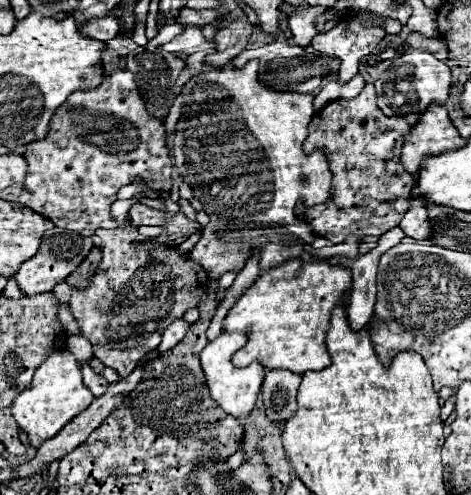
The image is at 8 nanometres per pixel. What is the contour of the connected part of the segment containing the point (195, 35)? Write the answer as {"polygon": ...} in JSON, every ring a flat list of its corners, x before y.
{"polygon":[[187,25,179,37,175,37,171,43,167,43,167,51,185,53,185,55,193,55,197,51,203,51,205,55,217,53,215,41,207,41,201,33,201,27,197,27,197,25]]}

